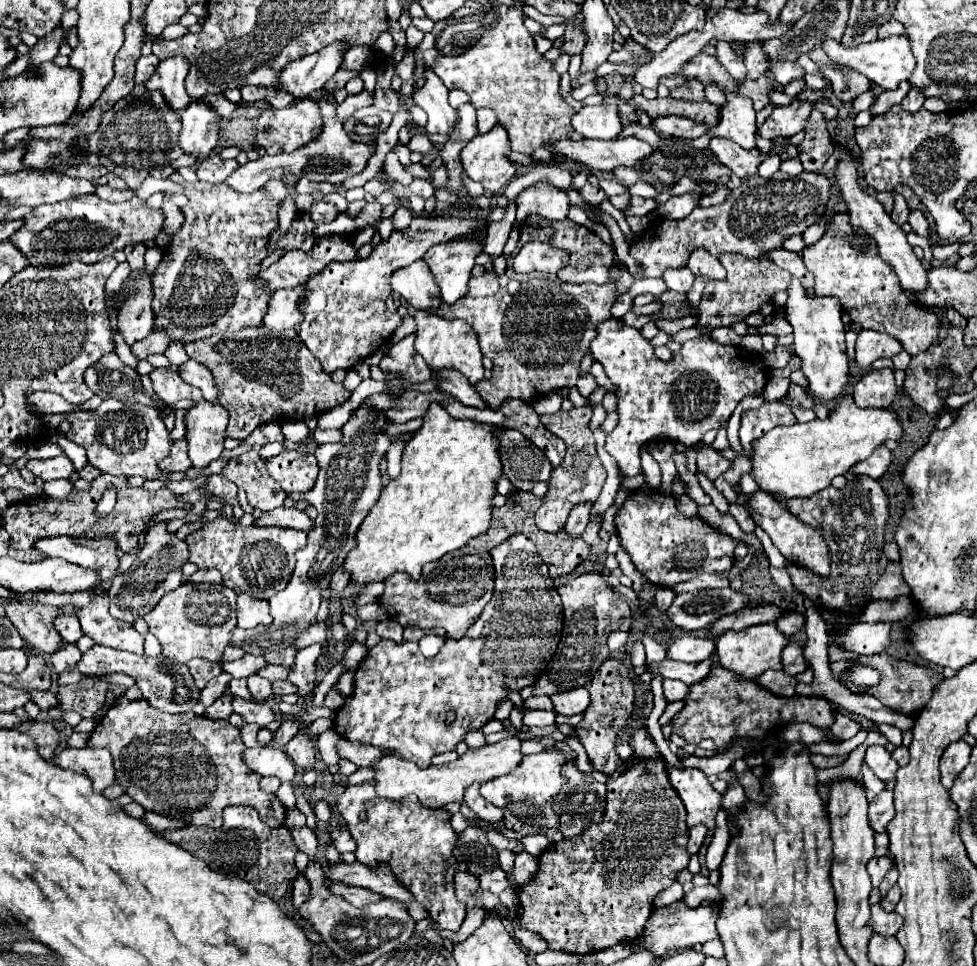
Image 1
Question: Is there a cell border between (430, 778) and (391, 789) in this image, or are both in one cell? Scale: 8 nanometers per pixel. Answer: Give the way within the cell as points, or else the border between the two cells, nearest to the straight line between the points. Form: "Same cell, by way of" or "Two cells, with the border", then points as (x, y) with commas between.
Same cell, by way of (408, 777)

